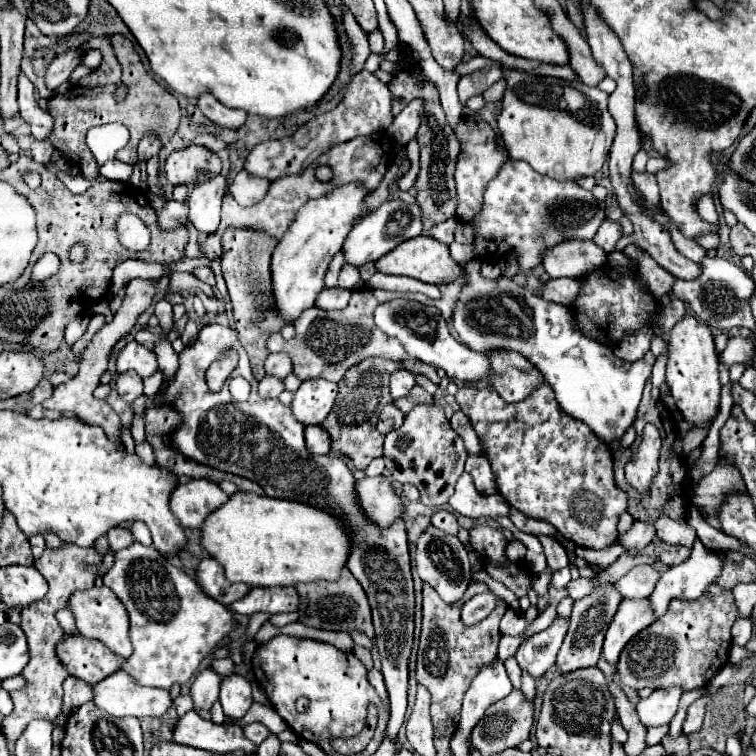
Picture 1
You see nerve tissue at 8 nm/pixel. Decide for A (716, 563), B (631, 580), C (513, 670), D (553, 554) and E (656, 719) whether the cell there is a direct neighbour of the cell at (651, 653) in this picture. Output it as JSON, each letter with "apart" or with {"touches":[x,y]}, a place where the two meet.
{"A":{"touches":[685,599]},"B":"apart","C":"apart","D":"apart","E":{"touches":[669,687]}}

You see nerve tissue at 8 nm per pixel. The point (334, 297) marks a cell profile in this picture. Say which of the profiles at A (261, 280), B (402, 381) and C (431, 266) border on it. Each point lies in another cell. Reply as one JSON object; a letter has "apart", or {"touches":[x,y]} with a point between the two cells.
{"A":"apart","B":"apart","C":"apart"}

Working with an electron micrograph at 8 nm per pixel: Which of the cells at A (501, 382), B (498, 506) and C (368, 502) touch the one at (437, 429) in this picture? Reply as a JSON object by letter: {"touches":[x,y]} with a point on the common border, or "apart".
{"A":"apart","B":{"touches":[454,486]},"C":{"touches":[389,477]}}

